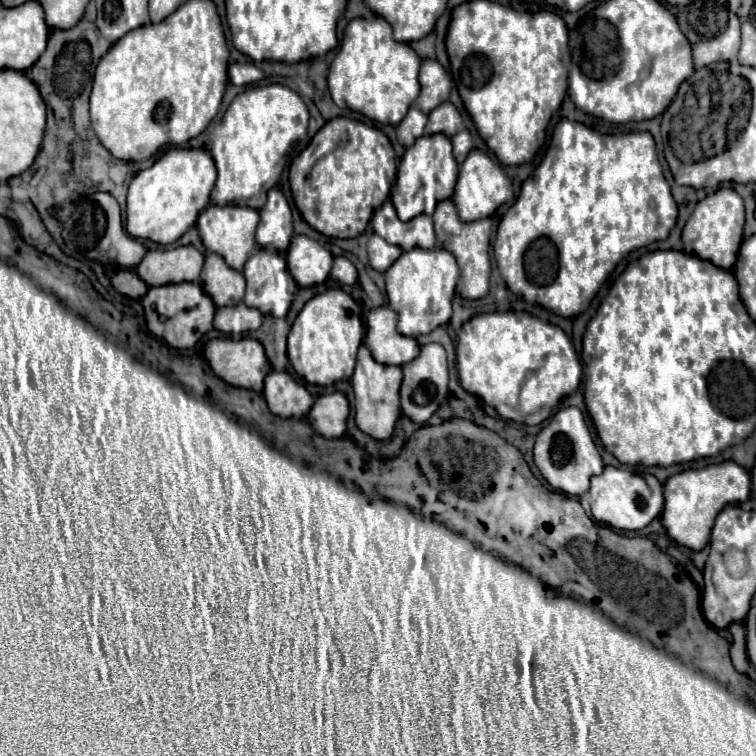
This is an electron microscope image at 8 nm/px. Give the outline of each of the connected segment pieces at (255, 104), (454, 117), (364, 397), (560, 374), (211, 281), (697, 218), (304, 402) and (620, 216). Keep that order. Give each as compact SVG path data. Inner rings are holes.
M280 84L254 86L240 92L212 134L212 158L218 168L218 180L212 188L212 204L240 204L260 210L264 206L266 192L276 186L280 172L284 170L286 154L296 144L308 126L308 108L302 98Z
M444 102L444 104L440 104L438 108L434 108L428 114L428 130L426 130L426 134L440 132L440 134L446 134L450 138L461 129L461 126L462 117L460 112L456 110L456 106L450 104L450 102Z
M362 344L356 358L356 370L352 374L352 388L356 394L356 426L376 438L388 440L394 432L394 424L400 418L400 384L402 384L402 368L378 364L368 348Z
M492 312L478 314L468 320L458 334L456 366L460 384L466 392L480 396L486 404L496 408L502 418L530 426L544 422L564 396L576 392L582 378L580 360L570 338L562 332L562 328L542 322L540 318L528 312Z
M208 252L206 262L200 274L200 284L208 296L212 296L212 302L216 308L240 304L244 298L246 280L244 274L230 268L222 256Z
M720 188L712 196L700 200L688 218L682 230L684 252L694 254L702 260L716 264L718 268L730 270L736 262L738 248L742 244L742 230L744 230L744 202L732 188Z
M272 370L266 376L264 398L270 412L280 418L304 418L314 404L314 398L306 388L300 388L288 372L278 370Z
M560 120L542 164L522 184L518 200L500 220L494 258L504 282L516 296L564 318L574 318L590 306L608 274L626 254L668 238L676 218L678 206L662 174L650 132L612 136L598 134L580 122Z

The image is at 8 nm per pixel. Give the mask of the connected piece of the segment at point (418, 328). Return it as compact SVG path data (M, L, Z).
M412 248L404 252L400 260L396 260L396 264L392 264L388 272L384 272L390 308L398 314L398 332L416 338L448 324L452 316L452 296L458 276L460 270L456 258L448 250Z

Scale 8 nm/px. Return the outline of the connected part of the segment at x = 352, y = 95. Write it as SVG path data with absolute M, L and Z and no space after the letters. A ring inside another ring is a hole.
M354 18L346 26L340 52L330 66L328 88L332 100L340 108L350 108L380 124L396 126L420 92L420 62L422 60L408 44L392 40L392 28L382 18L376 18L374 22Z

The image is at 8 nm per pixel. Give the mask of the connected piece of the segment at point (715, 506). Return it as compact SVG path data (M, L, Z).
M732 460L706 466L700 470L686 470L666 480L664 484L664 512L662 524L672 540L690 548L702 550L708 544L710 530L718 512L728 504L740 504L750 496L750 474Z

